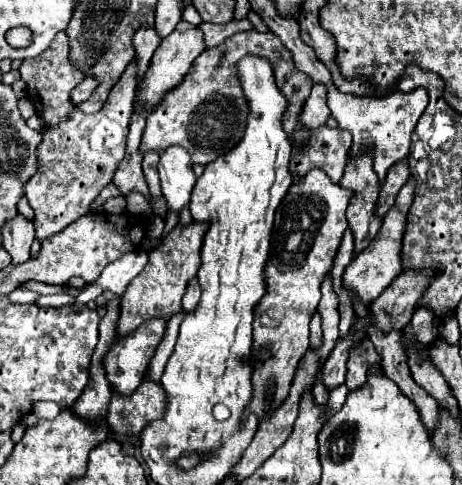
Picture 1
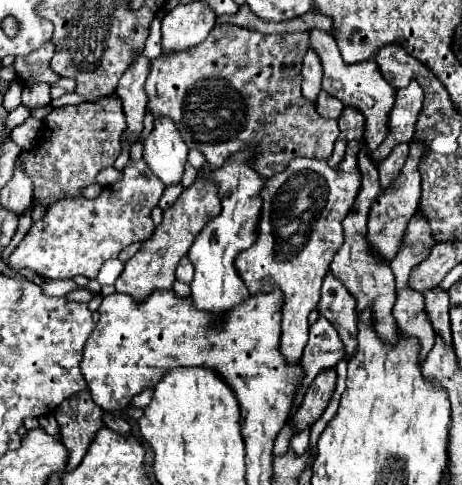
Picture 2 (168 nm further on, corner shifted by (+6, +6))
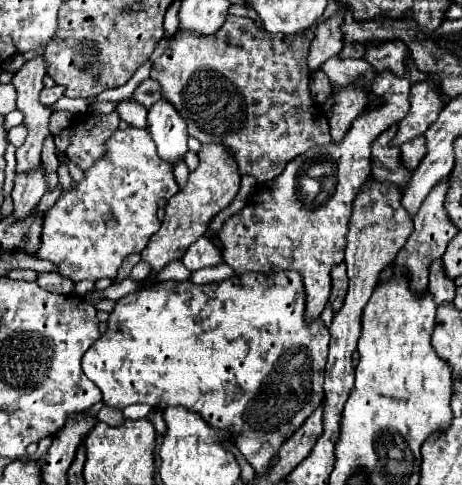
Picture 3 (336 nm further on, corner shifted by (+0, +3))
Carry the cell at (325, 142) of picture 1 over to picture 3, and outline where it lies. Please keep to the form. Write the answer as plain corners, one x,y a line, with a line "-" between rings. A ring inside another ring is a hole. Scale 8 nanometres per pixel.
227,16
215,36
177,32
165,54
153,62
151,78
159,82
163,98
181,112
189,136
197,138
201,144
221,144
235,158
241,176
247,174
257,182
269,182
285,170
289,160
305,154
313,146
331,144
329,120
309,90
311,72
307,68
307,54
311,42
313,30
305,30
303,36
271,34
259,28
251,18

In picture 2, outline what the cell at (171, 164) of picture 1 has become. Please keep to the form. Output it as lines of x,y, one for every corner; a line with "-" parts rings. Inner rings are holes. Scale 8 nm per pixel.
161,117
161,121
155,121
153,131
145,139
143,159
165,185
175,185
183,177
187,151
189,149
181,141
173,121
169,121
169,117

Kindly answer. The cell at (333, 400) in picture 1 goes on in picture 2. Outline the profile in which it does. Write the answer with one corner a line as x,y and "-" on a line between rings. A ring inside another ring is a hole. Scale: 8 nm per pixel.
309,429
303,433
297,433
293,439
291,439
291,451
297,455
297,457
301,457
301,455
305,455
305,451
307,451
307,445
309,445

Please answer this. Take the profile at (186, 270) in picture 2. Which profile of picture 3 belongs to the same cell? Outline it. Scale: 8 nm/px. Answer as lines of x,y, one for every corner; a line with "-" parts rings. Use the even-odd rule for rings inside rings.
201,236
195,244
191,244
191,248
187,248
181,262
185,264
185,268
189,272
195,272
195,270
201,270
201,268
221,264
223,256
221,256
219,248
215,248
215,244
211,244
207,240
207,236

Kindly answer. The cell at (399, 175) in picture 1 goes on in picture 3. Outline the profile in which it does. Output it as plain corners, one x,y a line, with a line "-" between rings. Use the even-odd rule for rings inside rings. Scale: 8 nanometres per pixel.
423,136
401,146
401,164
407,170
415,170
423,156
425,156
425,140
423,140

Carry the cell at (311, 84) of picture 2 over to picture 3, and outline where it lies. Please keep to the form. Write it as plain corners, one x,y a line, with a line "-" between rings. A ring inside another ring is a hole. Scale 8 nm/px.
343,12
331,16
329,20
325,20
323,24
317,26
315,38
311,44
311,52
307,58
311,72
319,70
325,60
329,60
331,56
337,56
341,52
341,48
343,48
341,22
343,22

